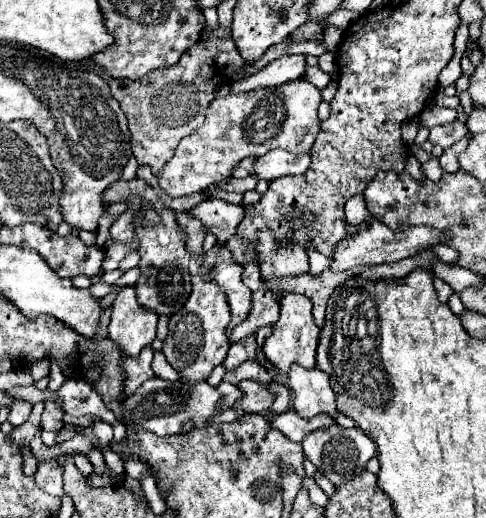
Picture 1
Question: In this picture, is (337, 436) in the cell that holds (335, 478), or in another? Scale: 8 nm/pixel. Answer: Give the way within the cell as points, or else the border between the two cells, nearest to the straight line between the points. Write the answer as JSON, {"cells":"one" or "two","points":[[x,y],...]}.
{"cells":"one","points":[[341,477]]}

